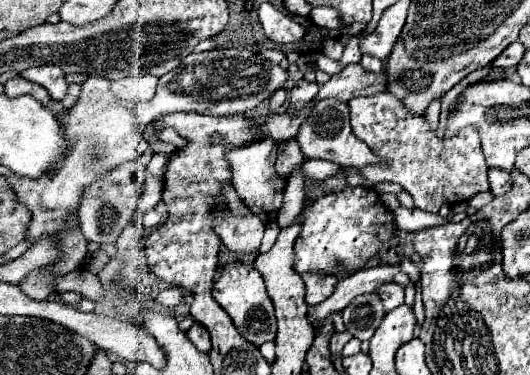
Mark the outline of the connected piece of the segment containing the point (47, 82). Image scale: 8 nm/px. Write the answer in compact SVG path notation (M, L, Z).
M37 66L37 68L27 68L21 72L21 78L29 82L37 82L47 92L51 94L53 100L61 100L67 92L67 82L65 82L65 72L57 66Z

